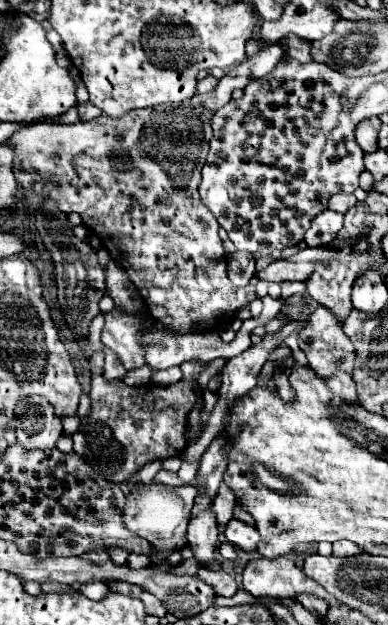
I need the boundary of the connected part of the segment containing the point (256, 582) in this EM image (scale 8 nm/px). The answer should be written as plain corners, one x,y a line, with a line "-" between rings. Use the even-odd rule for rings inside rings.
280,556
274,560
258,558
248,562
244,570
244,590
254,596
294,598
298,592
324,594
324,588
308,578
292,560

